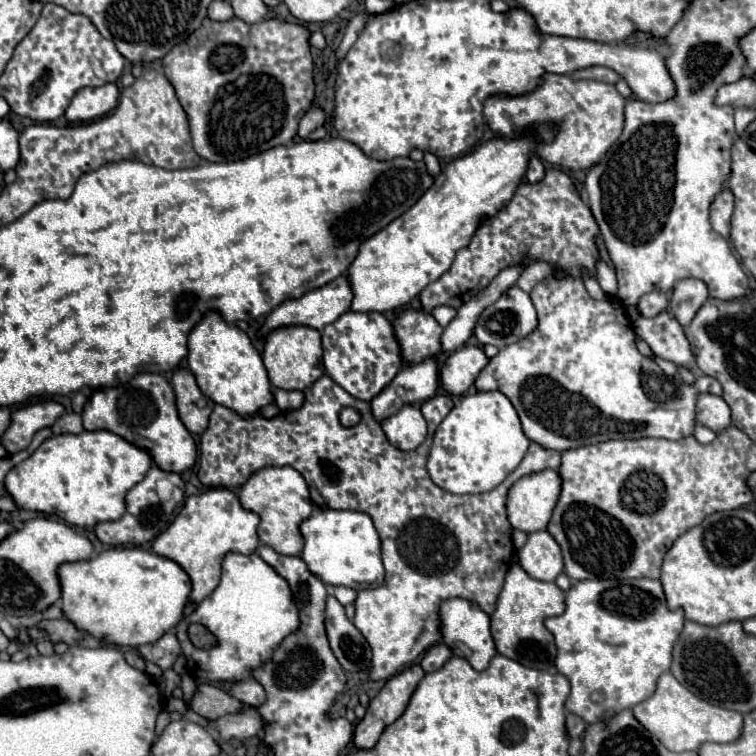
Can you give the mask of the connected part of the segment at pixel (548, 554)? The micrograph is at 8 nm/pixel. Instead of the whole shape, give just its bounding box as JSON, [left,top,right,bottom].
[517,530,563,582]

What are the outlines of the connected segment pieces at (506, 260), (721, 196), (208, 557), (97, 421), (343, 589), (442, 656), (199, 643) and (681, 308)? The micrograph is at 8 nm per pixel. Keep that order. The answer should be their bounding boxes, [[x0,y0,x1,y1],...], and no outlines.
[[421,168,599,312],[711,188,733,238],[153,488,259,602],[83,374,197,472],[335,586,357,606],[419,642,453,672],[189,624,215,648],[669,278,709,326]]

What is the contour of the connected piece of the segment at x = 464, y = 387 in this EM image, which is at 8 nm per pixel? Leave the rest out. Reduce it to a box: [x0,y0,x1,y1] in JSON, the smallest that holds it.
[441,346,489,396]

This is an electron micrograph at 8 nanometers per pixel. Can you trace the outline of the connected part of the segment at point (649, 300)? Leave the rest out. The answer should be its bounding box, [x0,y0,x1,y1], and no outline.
[637,290,667,316]

